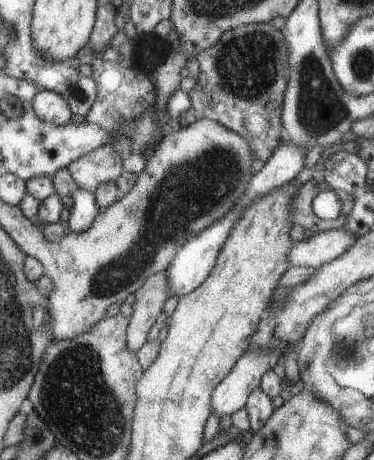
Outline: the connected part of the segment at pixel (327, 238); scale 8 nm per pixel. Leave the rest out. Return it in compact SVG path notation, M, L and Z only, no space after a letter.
M342 227L317 232L308 238L292 242L287 252L288 262L291 266L318 268L339 257L356 239Z

